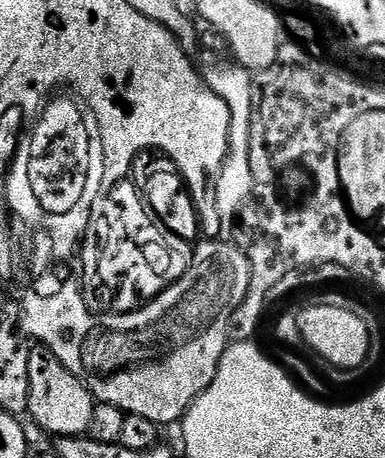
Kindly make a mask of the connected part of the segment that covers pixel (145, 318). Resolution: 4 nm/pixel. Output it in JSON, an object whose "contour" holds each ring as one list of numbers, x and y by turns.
{"contour":[[204,239,195,246,194,252,191,254,191,265,185,271,181,278,178,278,168,290,165,291,164,297,160,298,156,304,144,312,138,313,130,317,109,317,101,318,93,313,89,308,88,297,85,290,79,289,76,285,68,285,65,289,60,289,57,293,52,293,49,297,43,297,40,293,28,293,24,297,24,305,22,301,22,312,20,315,20,329,25,338,31,339,33,342,39,343,43,348,49,349,54,355,58,355,58,359,67,369,71,371,80,381,87,384,89,391,92,392,93,398,99,404,113,405,118,407,126,415,142,415,142,419,150,419,155,421,161,427,167,427,171,421,179,422,184,414,188,412,192,402,196,401,204,394,206,387,210,387,210,383,215,379,218,371,218,363,222,359,222,355,227,351,230,344,228,328,230,327,230,319,234,315,234,311,242,303,242,299,246,299,246,291,252,285,252,272,250,271,250,263,246,259,246,255,240,250,239,244,232,243,227,245,224,239]]}

